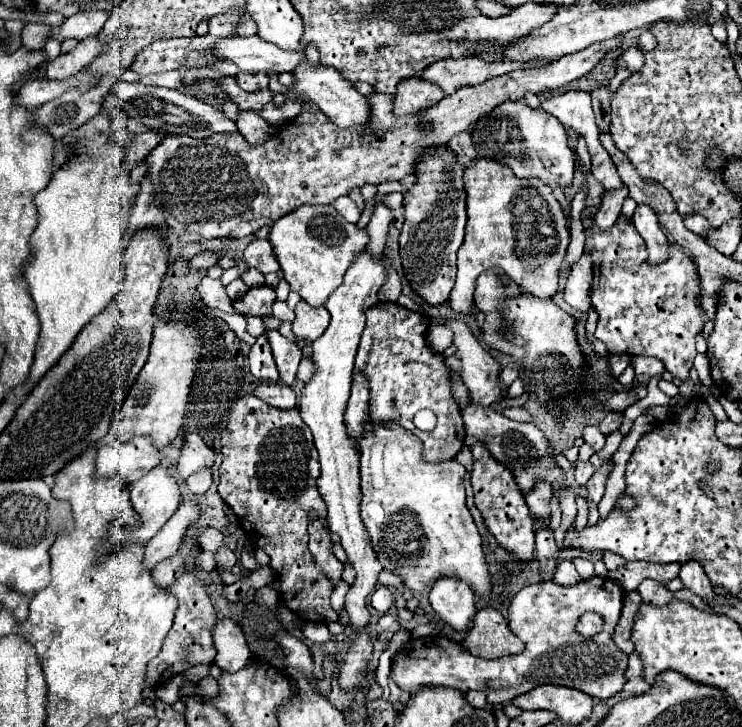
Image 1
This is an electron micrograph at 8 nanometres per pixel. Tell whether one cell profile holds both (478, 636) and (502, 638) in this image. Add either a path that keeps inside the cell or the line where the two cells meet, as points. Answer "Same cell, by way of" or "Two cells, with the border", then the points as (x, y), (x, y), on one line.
Same cell, by way of (491, 637)

